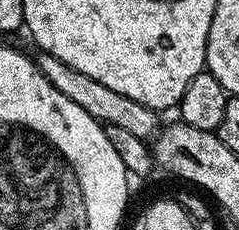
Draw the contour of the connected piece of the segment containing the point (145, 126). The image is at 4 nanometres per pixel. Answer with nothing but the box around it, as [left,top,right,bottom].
[35,50,158,141]

